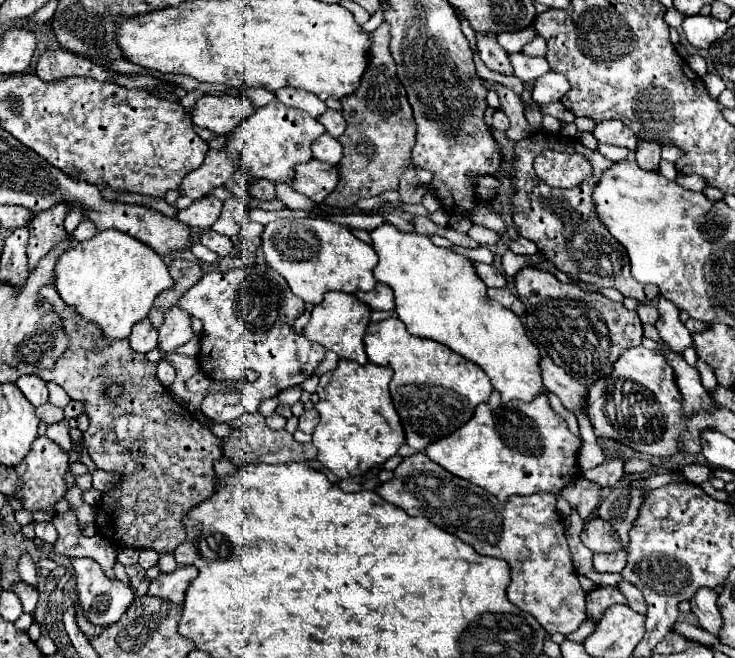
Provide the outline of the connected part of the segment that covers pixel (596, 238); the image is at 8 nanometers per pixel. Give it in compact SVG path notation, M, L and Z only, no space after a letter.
M544 132L530 134L514 144L514 170L510 174L514 194L512 194L512 220L520 236L532 240L540 254L548 262L552 262L558 270L568 274L572 280L588 282L596 288L616 288L624 298L634 298L638 304L656 300L660 296L654 284L638 284L630 276L630 262L626 250L598 224L598 216L594 216L592 188L602 176L604 168L612 162L604 158L598 150L586 150L584 156L592 164L592 176L586 178L576 188L552 188L537 177L534 170L534 159L546 148L552 148L552 136Z

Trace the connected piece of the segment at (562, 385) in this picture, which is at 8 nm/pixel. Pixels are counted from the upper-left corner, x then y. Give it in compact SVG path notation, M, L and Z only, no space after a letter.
M540 352L540 372L542 372L542 384L554 392L562 404L574 412L578 412L578 404L582 404L582 400L586 398L586 390L582 388L582 384L574 382L570 376L566 376L566 372L562 372L562 368L558 368L546 354Z

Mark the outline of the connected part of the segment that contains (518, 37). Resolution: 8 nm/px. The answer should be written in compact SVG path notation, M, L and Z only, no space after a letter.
M534 26L532 28L526 28L526 32L510 32L510 34L502 34L498 36L498 44L508 52L508 54L514 54L514 52L522 52L522 46L532 40L536 36L534 32Z

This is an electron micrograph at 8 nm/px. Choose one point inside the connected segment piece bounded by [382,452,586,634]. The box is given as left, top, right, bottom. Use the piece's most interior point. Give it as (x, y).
(530, 537)

